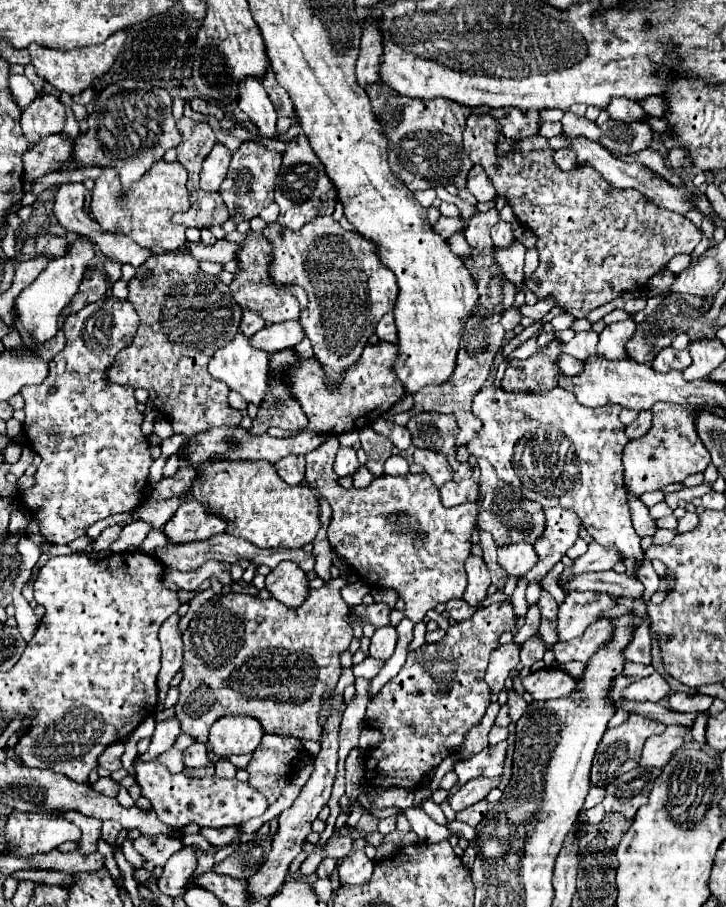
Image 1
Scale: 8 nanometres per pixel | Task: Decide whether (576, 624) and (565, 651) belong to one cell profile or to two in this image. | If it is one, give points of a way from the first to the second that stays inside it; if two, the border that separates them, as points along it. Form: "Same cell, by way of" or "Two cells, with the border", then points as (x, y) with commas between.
Two cells, with the border (558, 642), (569, 642), (570, 640), (580, 638), (586, 632), (587, 627), (599, 622), (603, 617)

